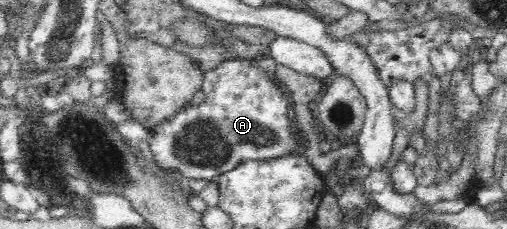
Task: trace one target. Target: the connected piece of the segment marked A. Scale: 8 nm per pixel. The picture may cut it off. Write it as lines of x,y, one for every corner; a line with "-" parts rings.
236,55
234,59
224,60
218,67
205,73
202,90
205,99
200,104
186,106
172,119
161,122
152,129
154,140
150,142
150,146
155,154
155,161
162,168
180,170
186,179
210,181
210,178
232,170
244,160
268,160
289,153
300,154
303,144
300,135
290,130
286,93
280,89
276,78
269,77
266,70
255,66
251,59

